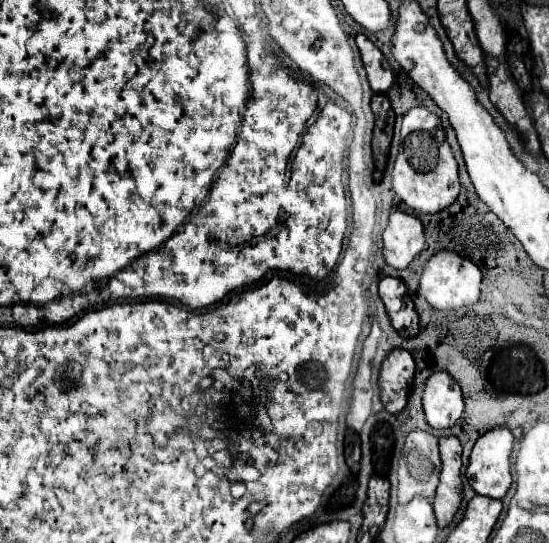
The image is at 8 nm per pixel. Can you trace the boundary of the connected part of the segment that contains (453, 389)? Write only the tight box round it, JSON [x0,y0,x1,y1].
[423,370,463,428]

